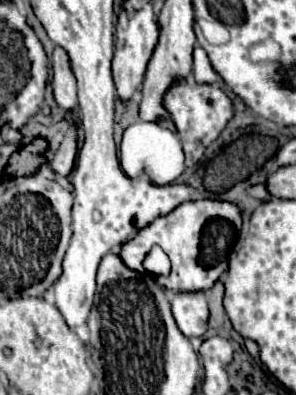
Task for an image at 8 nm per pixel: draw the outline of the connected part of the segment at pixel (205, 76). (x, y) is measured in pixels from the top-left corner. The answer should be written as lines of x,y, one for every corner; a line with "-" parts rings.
199,45
195,47
195,53
193,53
193,73
195,73
197,83
217,83
219,79
219,75
211,67
207,53

